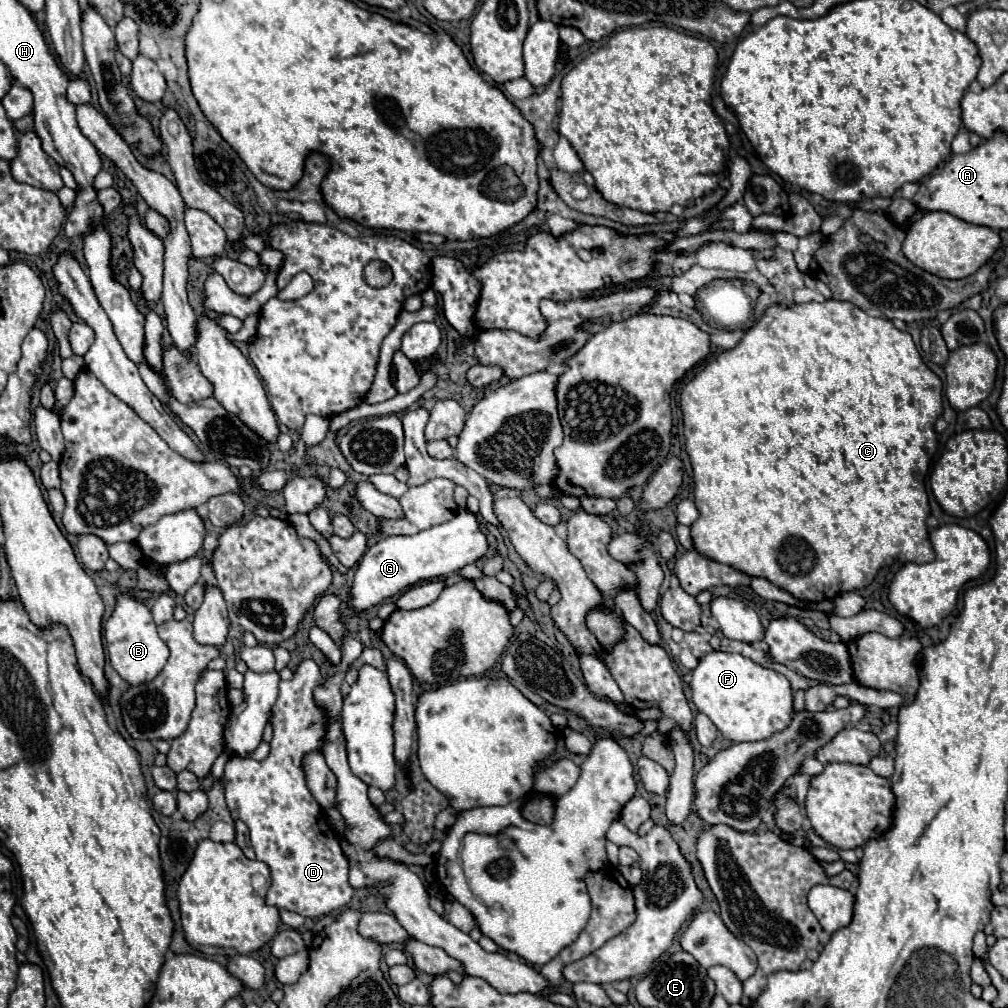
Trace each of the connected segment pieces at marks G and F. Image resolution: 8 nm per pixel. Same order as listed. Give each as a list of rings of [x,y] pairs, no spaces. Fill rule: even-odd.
[[[459,508],[457,516],[451,522],[431,526],[411,536],[387,536],[371,546],[353,576],[353,586],[349,590],[349,608],[353,612],[365,612],[385,598],[403,592],[407,586],[417,584],[419,580],[439,578],[457,572],[459,568],[477,562],[487,552],[487,540],[481,534],[475,514],[467,508]]]
[[[707,652],[691,678],[691,700],[699,712],[709,716],[723,738],[731,742],[765,740],[773,732],[785,730],[793,714],[793,690],[789,680],[753,660],[731,652]]]

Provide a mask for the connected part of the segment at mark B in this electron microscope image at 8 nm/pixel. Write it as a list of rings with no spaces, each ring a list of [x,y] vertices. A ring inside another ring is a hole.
[[[129,592],[121,594],[117,598],[117,606],[115,606],[111,618],[105,622],[105,644],[107,644],[111,666],[131,686],[151,682],[161,672],[161,668],[165,666],[165,662],[169,658],[169,648],[159,638],[151,612],[147,610],[147,606],[141,600],[135,600]]]

